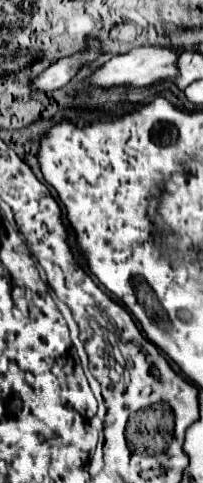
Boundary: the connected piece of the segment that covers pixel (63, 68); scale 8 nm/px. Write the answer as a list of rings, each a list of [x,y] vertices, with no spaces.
[[[89,40],[89,50],[69,56],[69,58],[61,58],[59,62],[55,62],[53,66],[49,66],[45,72],[41,72],[39,76],[31,78],[31,90],[39,90],[39,92],[49,92],[49,90],[59,90],[65,88],[71,78],[77,74],[77,70],[91,62],[93,58],[97,58],[101,54],[99,50],[99,42],[97,40]]]

